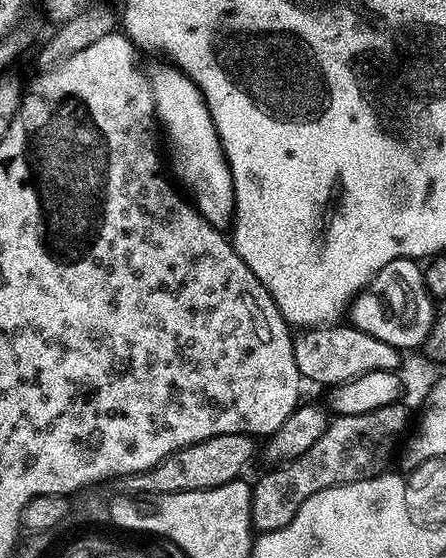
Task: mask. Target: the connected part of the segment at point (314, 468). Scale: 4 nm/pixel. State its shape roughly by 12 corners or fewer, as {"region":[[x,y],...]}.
{"region":[[404,402],[330,418],[305,453],[252,484],[254,532],[323,489],[384,472]]}

